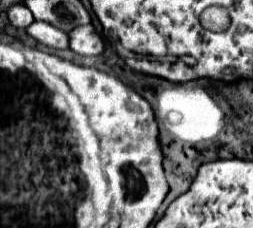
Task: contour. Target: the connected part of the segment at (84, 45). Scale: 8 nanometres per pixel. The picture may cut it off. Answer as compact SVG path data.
M80 25L68 33L70 49L78 55L100 55L104 51L102 39L96 35L92 25Z

